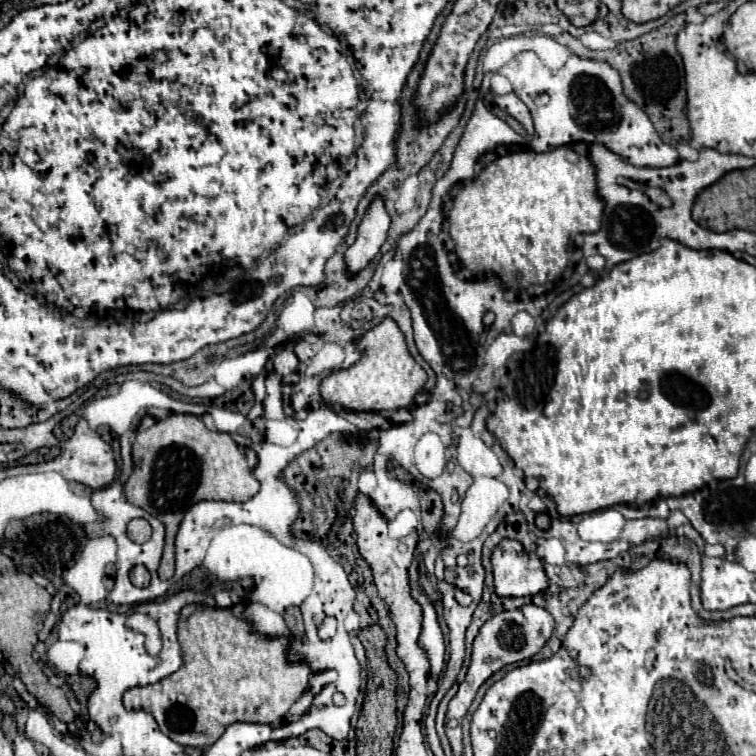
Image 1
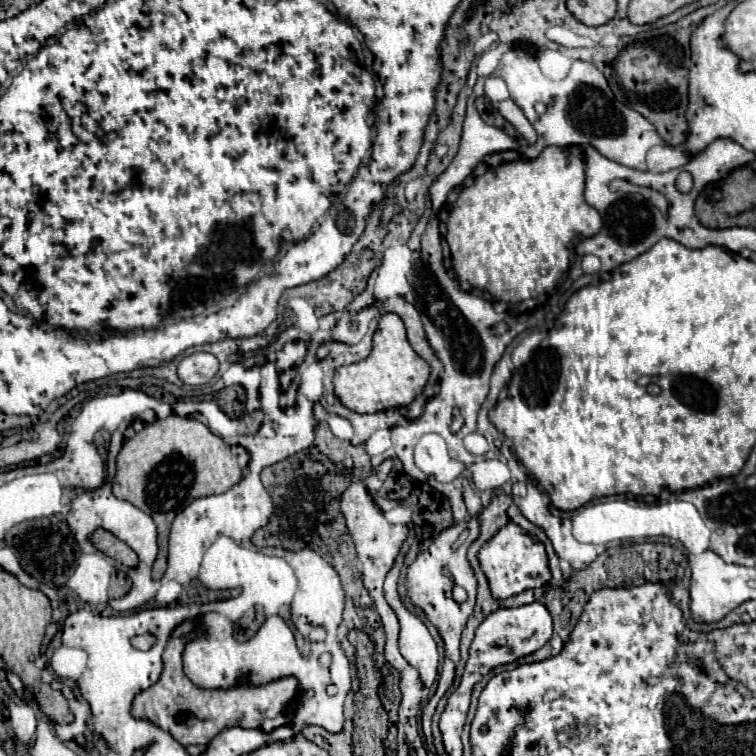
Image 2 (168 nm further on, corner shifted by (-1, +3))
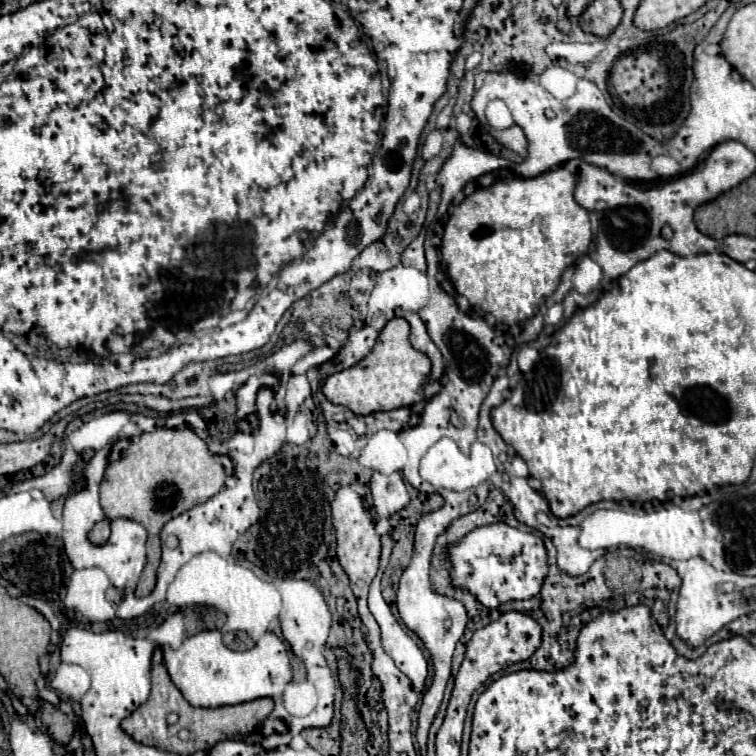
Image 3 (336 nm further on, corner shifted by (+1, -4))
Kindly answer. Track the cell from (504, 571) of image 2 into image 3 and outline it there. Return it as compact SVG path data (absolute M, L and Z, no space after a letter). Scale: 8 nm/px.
M494 523L470 531L450 549L450 563L454 585L474 593L478 601L490 609L512 599L530 599L538 595L548 575L548 559L542 539L506 523Z

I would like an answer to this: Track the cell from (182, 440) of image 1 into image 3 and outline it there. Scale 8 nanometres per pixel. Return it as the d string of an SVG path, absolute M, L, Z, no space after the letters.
M158 427L152 433L142 433L126 451L122 451L118 461L108 465L106 477L100 485L100 503L108 521L126 517L142 523L148 531L148 563L140 575L136 589L138 597L150 595L156 587L156 571L160 565L160 531L164 523L220 493L226 485L226 478L233 473L234 465L230 457L215 456L208 449L206 439L198 437L192 429L166 427Z

